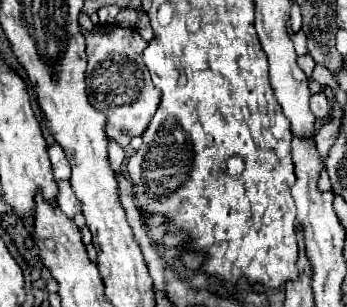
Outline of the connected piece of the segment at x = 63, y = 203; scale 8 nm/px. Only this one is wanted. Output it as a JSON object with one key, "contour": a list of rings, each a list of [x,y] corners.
{"contour":[[[66,180],[64,182],[58,182],[58,196],[56,196],[56,200],[58,200],[58,208],[68,218],[74,218],[74,214],[80,212],[80,202],[78,202],[78,198],[72,192],[70,182],[66,182]]]}

